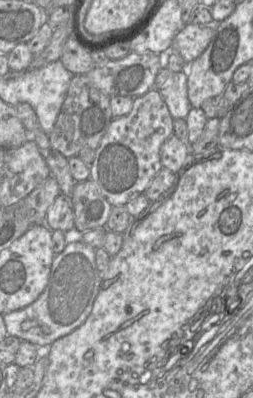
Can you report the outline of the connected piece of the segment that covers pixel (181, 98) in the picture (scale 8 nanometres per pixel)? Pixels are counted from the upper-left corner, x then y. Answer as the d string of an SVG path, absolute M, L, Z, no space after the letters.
M187 70L174 74L159 90L173 119L186 119L192 105L188 99Z

